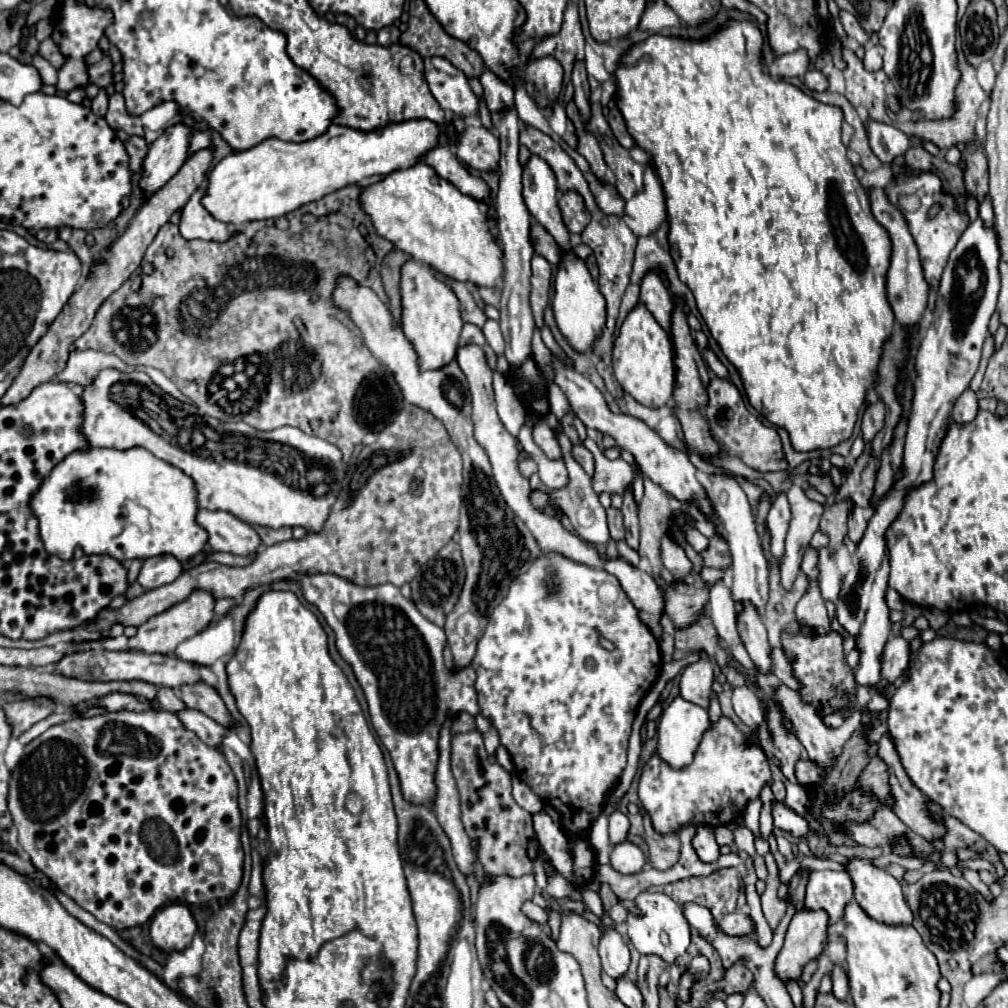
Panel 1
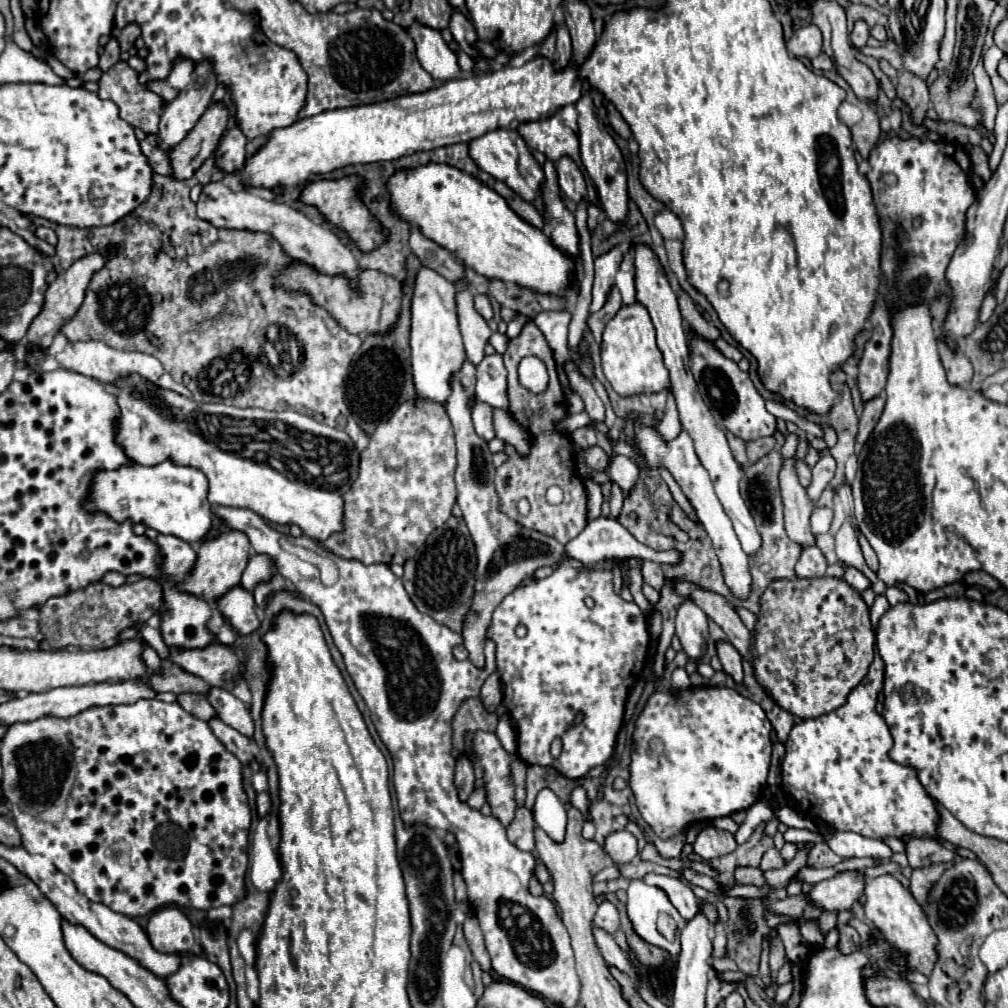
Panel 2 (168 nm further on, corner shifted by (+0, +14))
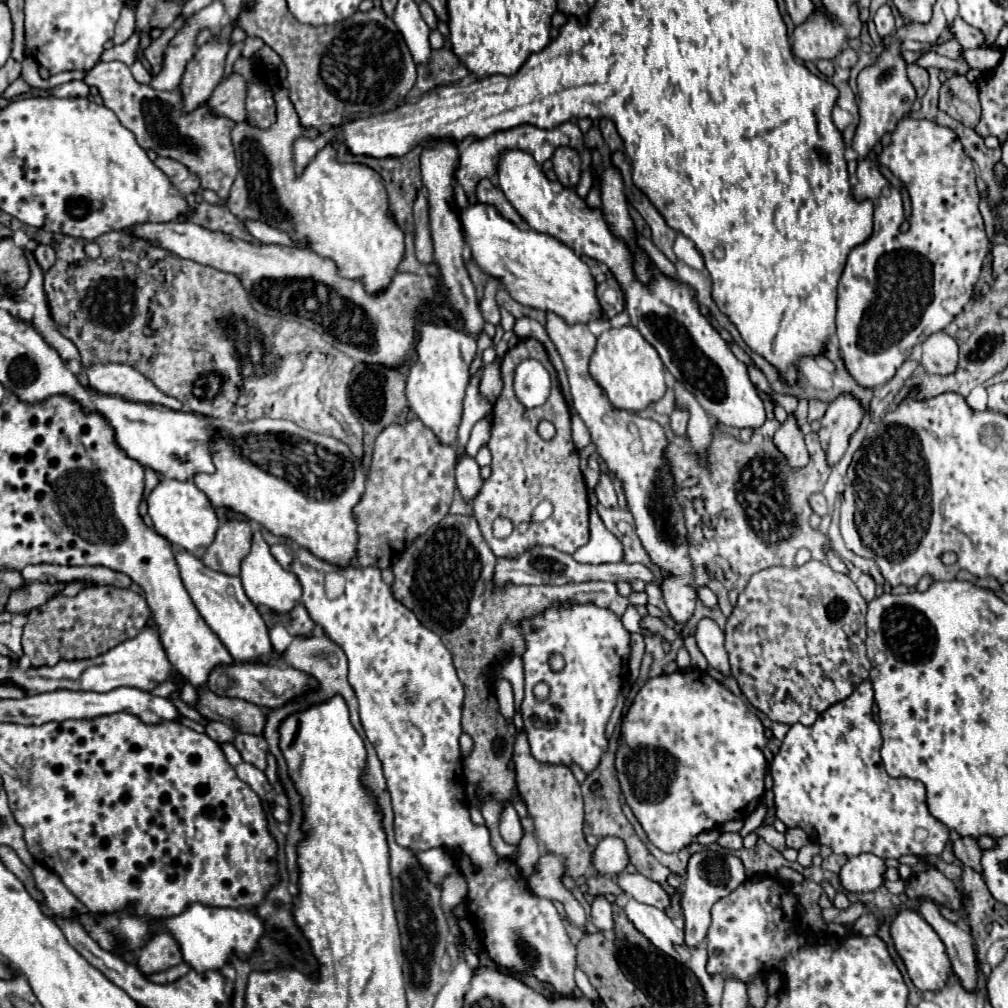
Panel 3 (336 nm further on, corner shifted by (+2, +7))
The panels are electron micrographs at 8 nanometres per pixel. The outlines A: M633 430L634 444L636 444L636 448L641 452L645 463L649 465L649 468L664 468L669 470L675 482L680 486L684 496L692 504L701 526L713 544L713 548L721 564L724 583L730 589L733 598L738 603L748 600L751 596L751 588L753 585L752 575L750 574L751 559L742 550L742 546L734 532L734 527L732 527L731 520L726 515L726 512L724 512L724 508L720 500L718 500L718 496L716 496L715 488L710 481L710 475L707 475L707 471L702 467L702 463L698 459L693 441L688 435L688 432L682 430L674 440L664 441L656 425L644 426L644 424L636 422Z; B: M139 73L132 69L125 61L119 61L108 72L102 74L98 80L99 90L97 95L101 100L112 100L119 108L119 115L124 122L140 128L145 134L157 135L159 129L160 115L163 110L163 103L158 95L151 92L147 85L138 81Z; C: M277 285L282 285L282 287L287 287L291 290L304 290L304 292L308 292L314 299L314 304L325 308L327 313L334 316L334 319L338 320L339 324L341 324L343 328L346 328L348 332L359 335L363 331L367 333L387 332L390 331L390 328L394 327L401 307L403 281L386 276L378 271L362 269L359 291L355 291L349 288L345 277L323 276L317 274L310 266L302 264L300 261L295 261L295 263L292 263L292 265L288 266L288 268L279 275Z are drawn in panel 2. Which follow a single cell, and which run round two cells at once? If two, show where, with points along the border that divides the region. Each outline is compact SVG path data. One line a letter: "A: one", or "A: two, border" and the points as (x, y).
A: one
B: one
C: one

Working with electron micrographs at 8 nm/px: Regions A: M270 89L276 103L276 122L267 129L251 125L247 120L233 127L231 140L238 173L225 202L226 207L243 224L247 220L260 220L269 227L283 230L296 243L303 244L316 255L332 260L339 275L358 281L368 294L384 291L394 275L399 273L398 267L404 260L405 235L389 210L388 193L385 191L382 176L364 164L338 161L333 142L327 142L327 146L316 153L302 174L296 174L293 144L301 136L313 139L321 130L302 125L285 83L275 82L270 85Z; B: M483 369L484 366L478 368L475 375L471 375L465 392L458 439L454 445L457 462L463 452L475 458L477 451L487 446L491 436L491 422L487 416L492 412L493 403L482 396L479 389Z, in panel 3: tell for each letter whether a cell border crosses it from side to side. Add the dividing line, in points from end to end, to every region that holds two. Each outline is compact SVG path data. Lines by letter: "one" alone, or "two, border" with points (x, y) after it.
A: one
B: two, border (486, 418), (480, 418), (471, 427), (469, 437), (464, 446), (465, 451)

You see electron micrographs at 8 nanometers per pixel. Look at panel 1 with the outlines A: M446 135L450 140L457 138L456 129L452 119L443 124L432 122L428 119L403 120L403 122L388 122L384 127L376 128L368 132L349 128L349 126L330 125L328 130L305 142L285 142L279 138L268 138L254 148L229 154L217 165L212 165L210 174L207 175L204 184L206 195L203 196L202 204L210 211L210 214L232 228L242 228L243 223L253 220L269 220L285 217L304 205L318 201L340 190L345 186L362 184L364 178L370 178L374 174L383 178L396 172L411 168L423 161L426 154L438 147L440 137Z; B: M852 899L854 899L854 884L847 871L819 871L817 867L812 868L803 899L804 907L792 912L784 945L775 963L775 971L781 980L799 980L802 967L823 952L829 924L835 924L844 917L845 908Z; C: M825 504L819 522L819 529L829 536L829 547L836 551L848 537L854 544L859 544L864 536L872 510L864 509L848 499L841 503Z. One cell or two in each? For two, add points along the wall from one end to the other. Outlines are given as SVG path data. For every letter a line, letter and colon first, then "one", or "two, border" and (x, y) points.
A: one
B: two, border (804, 907), (821, 907), (829, 916), (829, 923)
C: two, border (854, 504), (847, 512), (847, 536)

